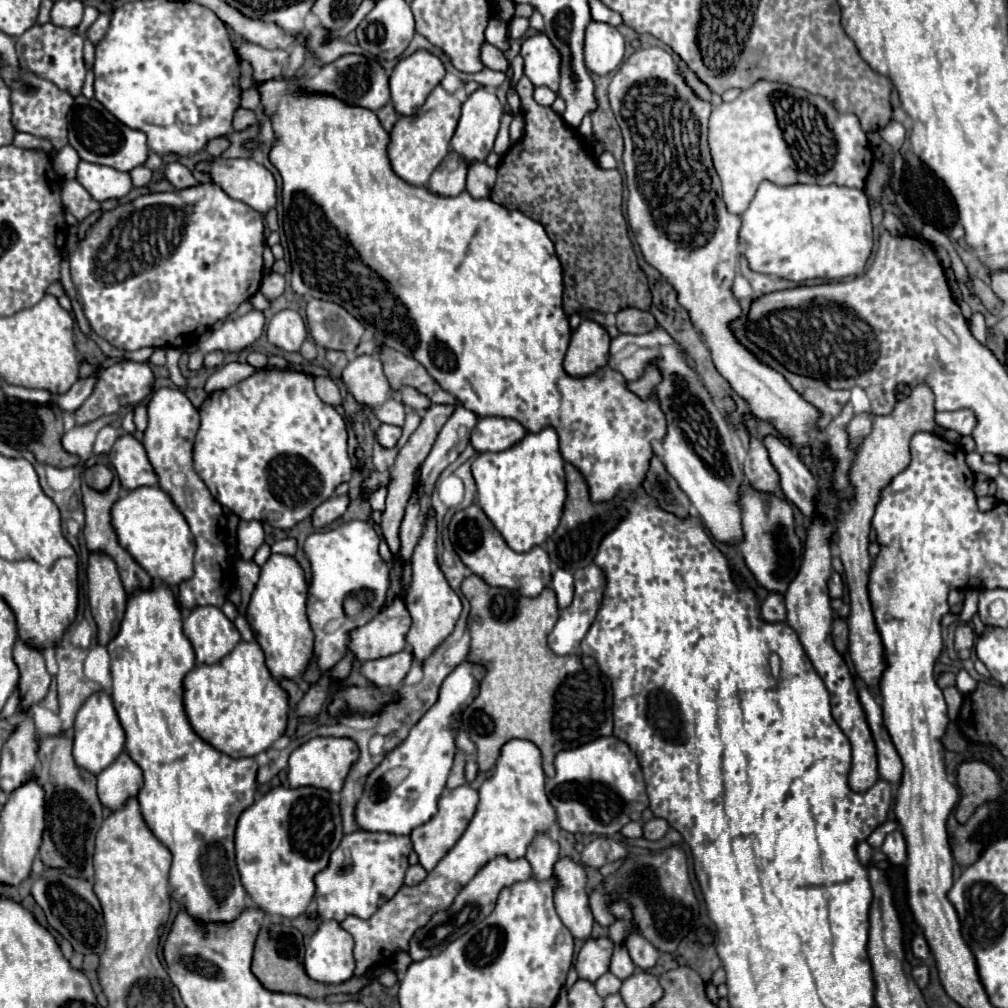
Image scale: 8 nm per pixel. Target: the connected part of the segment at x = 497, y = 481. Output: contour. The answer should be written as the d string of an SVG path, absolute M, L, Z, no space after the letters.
M554 428L526 434L524 440L504 452L478 454L472 462L472 474L478 486L480 506L514 552L528 552L552 536L566 502L564 458Z

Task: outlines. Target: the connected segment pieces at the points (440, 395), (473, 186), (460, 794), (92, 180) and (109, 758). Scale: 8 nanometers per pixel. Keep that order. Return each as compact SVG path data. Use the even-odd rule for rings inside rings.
M378 342L378 344L380 344L380 352L376 356L382 362L386 378L394 392L400 392L406 386L412 386L412 388L420 390L422 394L426 394L434 404L456 404L456 398L450 392L446 392L426 372L426 368L420 362L386 346L384 342Z
M472 162L468 168L466 190L472 198L486 198L496 182L496 168L488 166L486 162Z
M464 784L454 790L446 790L442 794L442 798L438 800L438 814L432 816L426 824L412 830L412 834L410 834L412 846L414 846L414 852L418 854L420 866L426 872L430 872L446 856L446 852L458 842L458 838L464 834L468 822L472 820L472 816L476 812L476 804L478 804L478 792L470 784Z
M84 160L78 164L76 180L98 202L108 200L108 198L122 198L122 196L126 196L132 190L130 174L114 170L110 166L84 162Z
M100 690L94 692L76 714L74 722L74 760L80 768L86 768L92 774L102 772L106 766L110 766L122 752L124 752L126 734L118 722L112 698L108 692Z

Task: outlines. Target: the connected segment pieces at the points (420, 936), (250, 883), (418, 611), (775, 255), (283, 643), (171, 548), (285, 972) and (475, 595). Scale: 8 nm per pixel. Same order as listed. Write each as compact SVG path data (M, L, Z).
M498 856L494 860L490 860L464 888L462 892L456 896L456 900L452 902L452 906L448 910L440 910L436 912L430 922L426 926L422 926L420 930L414 932L410 944L408 944L408 954L414 962L424 960L428 956L436 956L440 954L452 940L456 940L458 936L462 936L464 932L468 932L472 926L480 924L494 908L496 904L496 896L504 886L516 884L516 882L524 882L532 876L530 864L526 858L520 860L508 860L506 856Z
M276 786L272 788L270 792L266 792L258 802L254 802L250 808L246 808L242 812L242 816L238 818L238 826L236 826L236 864L238 864L238 872L240 872L240 878L242 878L242 886L244 890L248 892L248 896L252 898L252 902L262 908L264 912L270 912L270 914L278 914L278 916L284 916L284 918L294 918L294 916L300 916L306 912L312 896L314 896L314 876L324 870L328 866L328 858L330 854L338 848L340 840L342 840L344 832L342 832L342 816L340 816L340 808L338 808L338 802L332 800L332 794L328 790L322 790L322 788L312 788L312 786L304 786L304 788L284 788L284 786Z
M432 510L428 512L424 534L422 534L414 554L412 554L412 582L410 582L406 606L408 606L408 612L412 616L412 628L406 636L406 642L412 650L414 660L418 664L424 664L426 658L432 656L434 650L452 634L454 624L456 624L460 610L462 610L460 598L450 588L450 584L446 582L446 578L436 562L436 520L434 520Z
M764 180L758 186L754 200L742 214L740 244L746 248L744 256L754 272L772 274L778 278L804 282L814 278L840 280L846 276L858 276L864 272L866 260L872 254L872 220L868 198L858 188L840 186L816 186L816 184L792 184L776 186Z
M270 554L266 564L260 568L260 580L246 608L246 618L256 634L260 648L266 654L266 666L274 678L300 676L312 658L314 634L306 618L306 592L308 584L304 570L294 560L294 556Z
M140 486L120 498L116 508L112 508L112 526L116 528L120 544L154 580L174 586L192 576L192 532L172 498L160 486Z
M266 916L266 920L260 928L256 948L254 948L254 958L252 958L252 974L260 980L260 984L266 990L282 992L282 994L298 994L298 996L312 998L312 1000L322 1000L330 994L354 994L368 982L368 976L362 976L362 978L350 978L342 984L322 984L322 982L312 980L304 972L302 960L304 960L302 934L290 924L290 920Z
M472 574L462 582L462 594L468 598L470 610L470 660L486 666L486 676L480 686L478 698L462 714L462 726L476 744L476 762L480 770L490 770L496 764L500 748L510 738L524 738L534 742L542 752L544 774L552 778L554 756L564 748L574 748L592 742L600 736L612 734L612 684L610 678L600 670L596 660L592 660L592 672L582 664L580 656L556 656L546 642L550 628L558 620L556 592L544 588L540 596L526 598L516 590L488 586L480 576Z

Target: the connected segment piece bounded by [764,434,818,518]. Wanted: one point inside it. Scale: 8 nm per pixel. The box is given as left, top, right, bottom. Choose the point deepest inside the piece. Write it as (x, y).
(797, 482)

